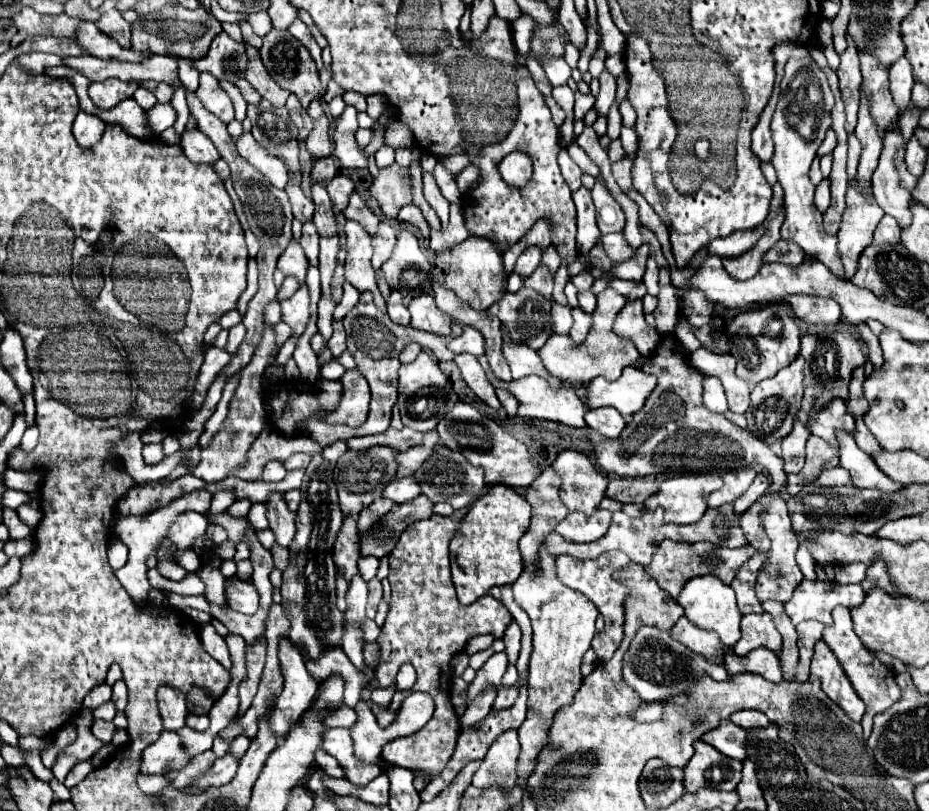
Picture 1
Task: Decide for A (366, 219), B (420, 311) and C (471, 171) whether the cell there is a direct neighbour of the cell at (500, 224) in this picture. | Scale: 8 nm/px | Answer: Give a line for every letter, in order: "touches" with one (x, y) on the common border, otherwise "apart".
A: apart
B: apart
C: touches (479, 178)

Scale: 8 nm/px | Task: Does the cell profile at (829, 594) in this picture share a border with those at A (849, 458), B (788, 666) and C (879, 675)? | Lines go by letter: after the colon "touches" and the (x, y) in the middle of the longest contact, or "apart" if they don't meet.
A: apart
B: touches (788, 616)
C: touches (833, 610)

